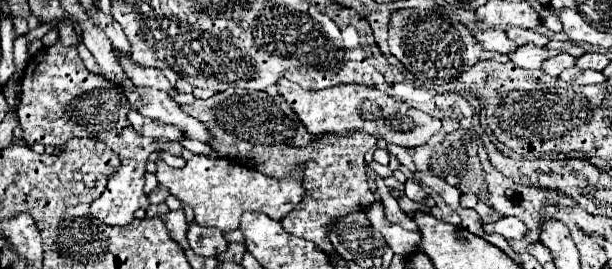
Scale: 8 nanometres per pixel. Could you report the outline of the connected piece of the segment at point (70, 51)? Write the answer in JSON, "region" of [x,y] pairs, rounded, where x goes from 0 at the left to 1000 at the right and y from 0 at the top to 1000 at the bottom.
{"region":[[[100,74],[93,104],[100,112],[93,164],[87,164],[83,178],[70,178],[57,208],[51,208],[38,275],[34,387],[28,409],[38,513],[44,535],[64,528],[70,543],[93,543],[103,558],[113,528],[113,498],[126,498],[155,506],[158,520],[181,543],[181,558],[194,580],[194,632],[176,654],[172,710],[149,758],[145,788],[152,810],[165,818],[175,840],[208,840],[211,825],[217,825],[221,781],[243,773],[243,743],[234,714],[237,610],[243,572],[263,550],[292,580],[299,550],[292,528],[227,506],[208,454],[211,379],[201,349],[201,327],[168,283],[149,275],[139,253],[136,223],[126,201],[129,126],[113,89],[113,74]]]}

